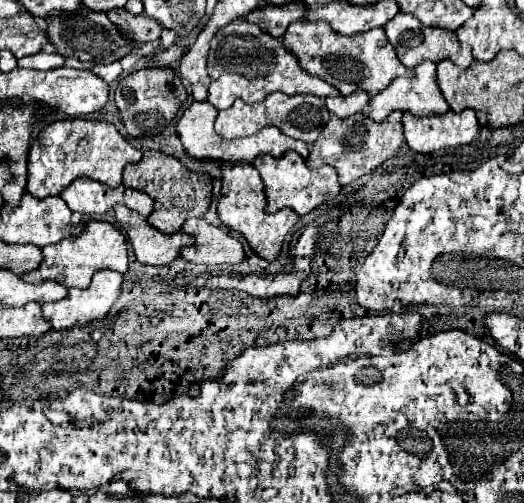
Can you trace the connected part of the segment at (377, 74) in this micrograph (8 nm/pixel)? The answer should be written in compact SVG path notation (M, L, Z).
M293 22L283 36L283 46L297 58L299 66L305 72L323 78L325 82L335 86L341 94L351 94L355 90L365 90L367 94L375 94L387 88L387 84L391 84L395 76L413 74L397 58L383 28L375 28L359 36L339 36L337 32L331 32L327 24Z

